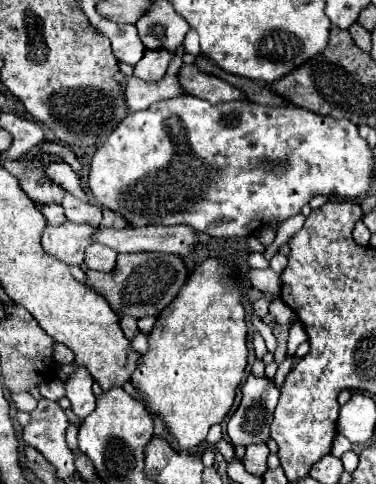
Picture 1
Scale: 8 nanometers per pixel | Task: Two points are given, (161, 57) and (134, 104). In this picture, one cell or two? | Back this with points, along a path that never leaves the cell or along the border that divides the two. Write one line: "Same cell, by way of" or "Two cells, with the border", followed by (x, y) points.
Two cells, with the border (134, 66), (133, 73), (136, 78), (141, 78), (148, 82), (161, 80), (168, 71), (171, 61), (176, 57), (176, 51)

